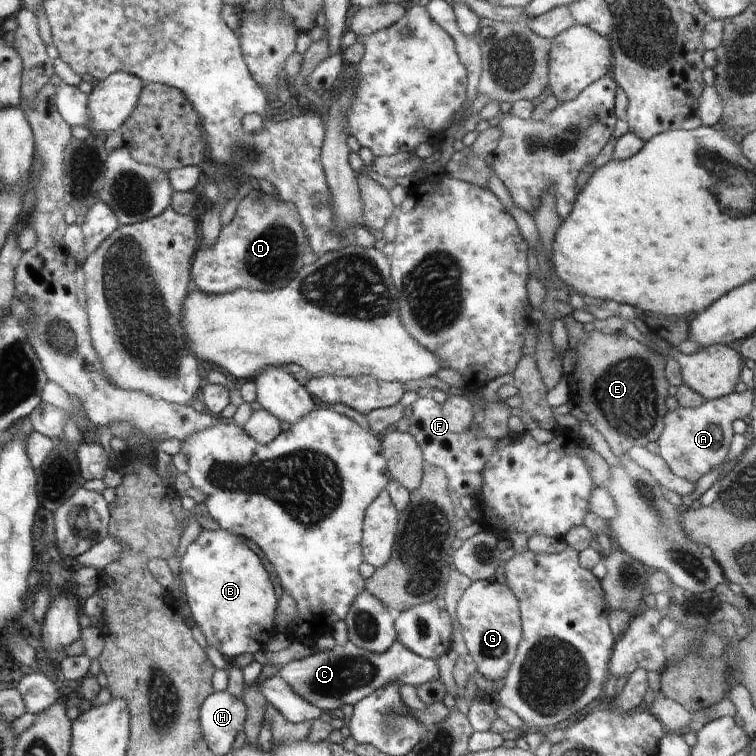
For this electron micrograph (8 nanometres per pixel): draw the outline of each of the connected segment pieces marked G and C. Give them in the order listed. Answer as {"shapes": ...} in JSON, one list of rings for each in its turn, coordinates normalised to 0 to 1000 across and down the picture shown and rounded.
{"shapes":[[[[655,767],[624,769],[606,794],[603,817],[611,831],[619,866],[624,868],[624,882],[646,902],[651,899],[664,907],[690,847],[687,796],[681,784],[672,774],[656,772]]],[[[522,847],[519,854],[503,865],[487,862],[468,854],[466,849],[444,854],[439,860],[421,861],[398,873],[382,874],[368,885],[368,896],[384,905],[384,910],[410,931],[429,942],[447,939],[455,933],[467,934],[475,926],[505,913],[513,905],[545,906],[553,909],[561,902],[574,902],[582,897],[581,877],[575,872],[562,872],[548,865],[532,849]]]]}

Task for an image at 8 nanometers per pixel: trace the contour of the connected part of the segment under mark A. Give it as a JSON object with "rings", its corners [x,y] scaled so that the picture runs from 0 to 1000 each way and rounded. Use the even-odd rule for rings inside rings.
{"rings":[[[989,513],[980,520],[964,521],[944,529],[933,528],[923,540],[892,540],[882,550],[881,566],[870,586],[870,603],[885,616],[892,630],[921,639],[926,630],[950,619],[960,608],[966,579],[968,579],[968,558],[984,554],[997,540],[999,520]],[[958,608],[958,611],[955,611]]]}

